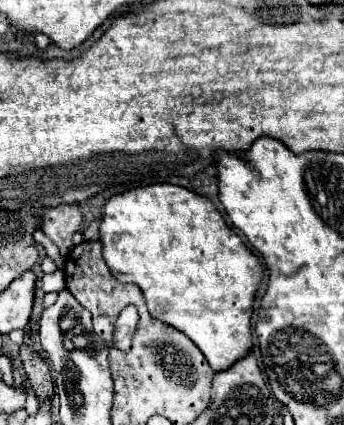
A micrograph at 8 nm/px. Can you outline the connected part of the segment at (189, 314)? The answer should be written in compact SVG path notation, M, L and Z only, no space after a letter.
M166 183L136 187L108 199L100 235L104 259L112 275L122 283L136 283L148 301L150 315L188 335L214 371L228 369L234 361L240 361L252 351L252 303L262 283L264 269L242 239L228 229L208 197Z

